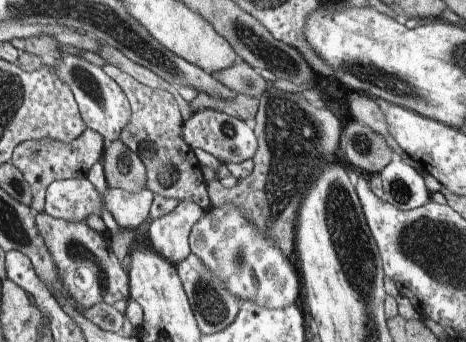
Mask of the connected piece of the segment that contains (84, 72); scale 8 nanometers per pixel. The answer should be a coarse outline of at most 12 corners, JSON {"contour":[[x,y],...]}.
{"contour":[[83,57],[51,59],[87,128],[120,139],[131,106],[121,86]]}

